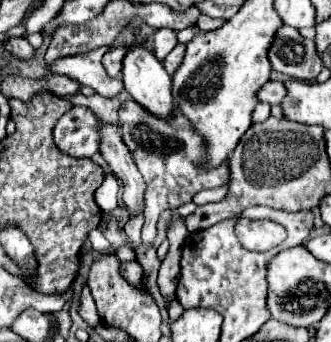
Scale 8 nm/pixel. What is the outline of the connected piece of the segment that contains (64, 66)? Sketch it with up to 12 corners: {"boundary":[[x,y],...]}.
{"boundary":[[99,47],[47,65],[51,75],[67,75],[103,97],[123,89],[101,65],[109,47]]}

